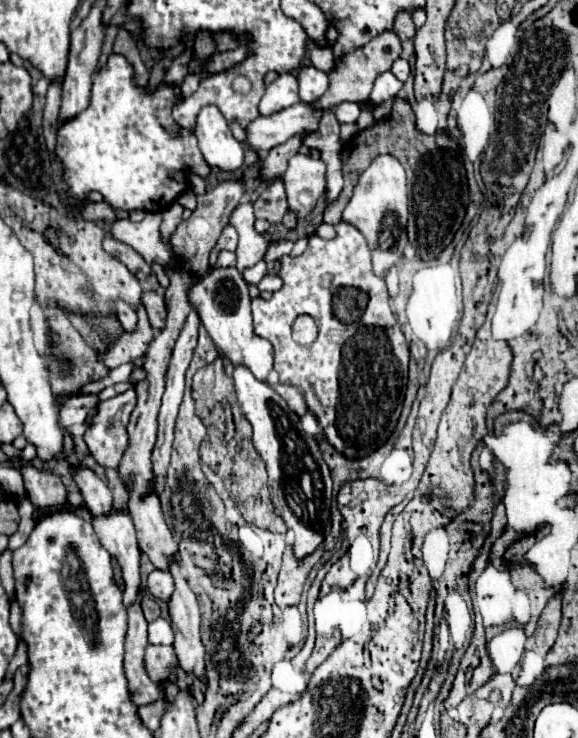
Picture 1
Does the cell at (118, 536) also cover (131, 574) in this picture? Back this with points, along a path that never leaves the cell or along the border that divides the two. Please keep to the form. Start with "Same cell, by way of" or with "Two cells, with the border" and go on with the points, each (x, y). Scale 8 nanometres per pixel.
Same cell, by way of (124, 555)

